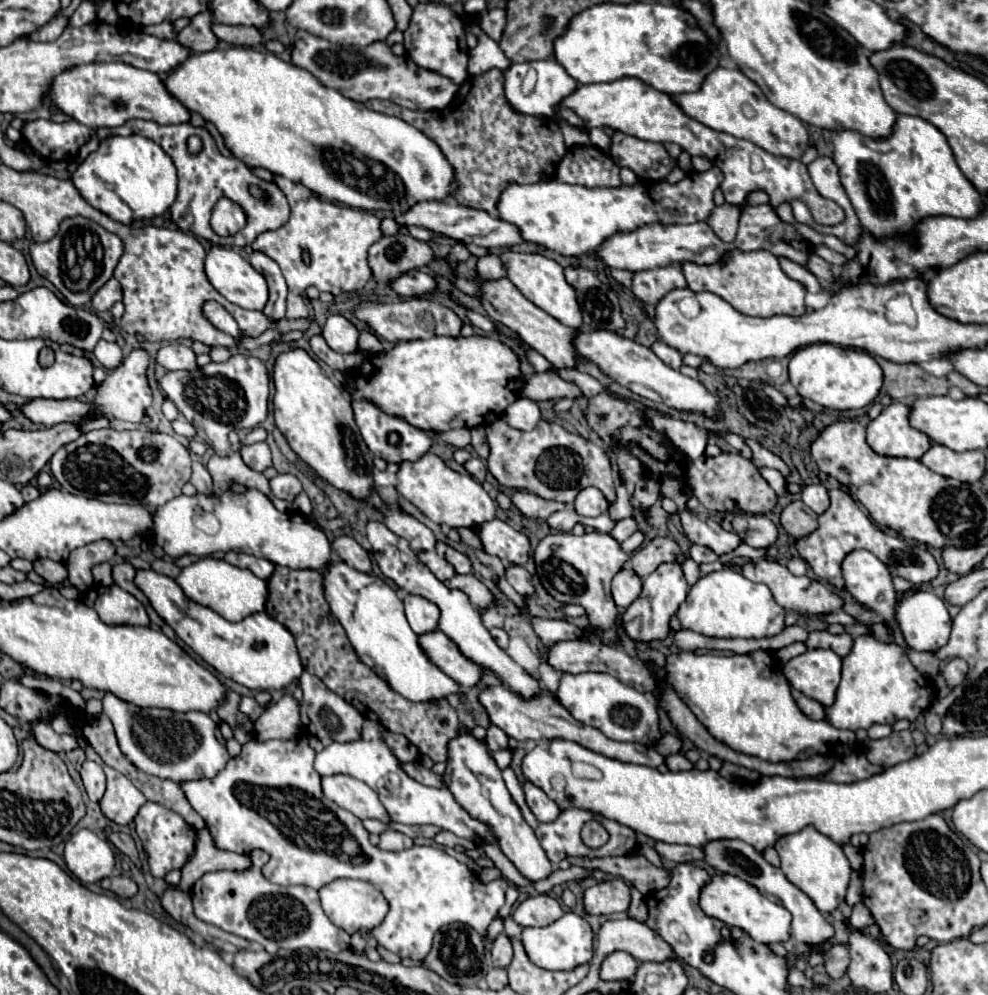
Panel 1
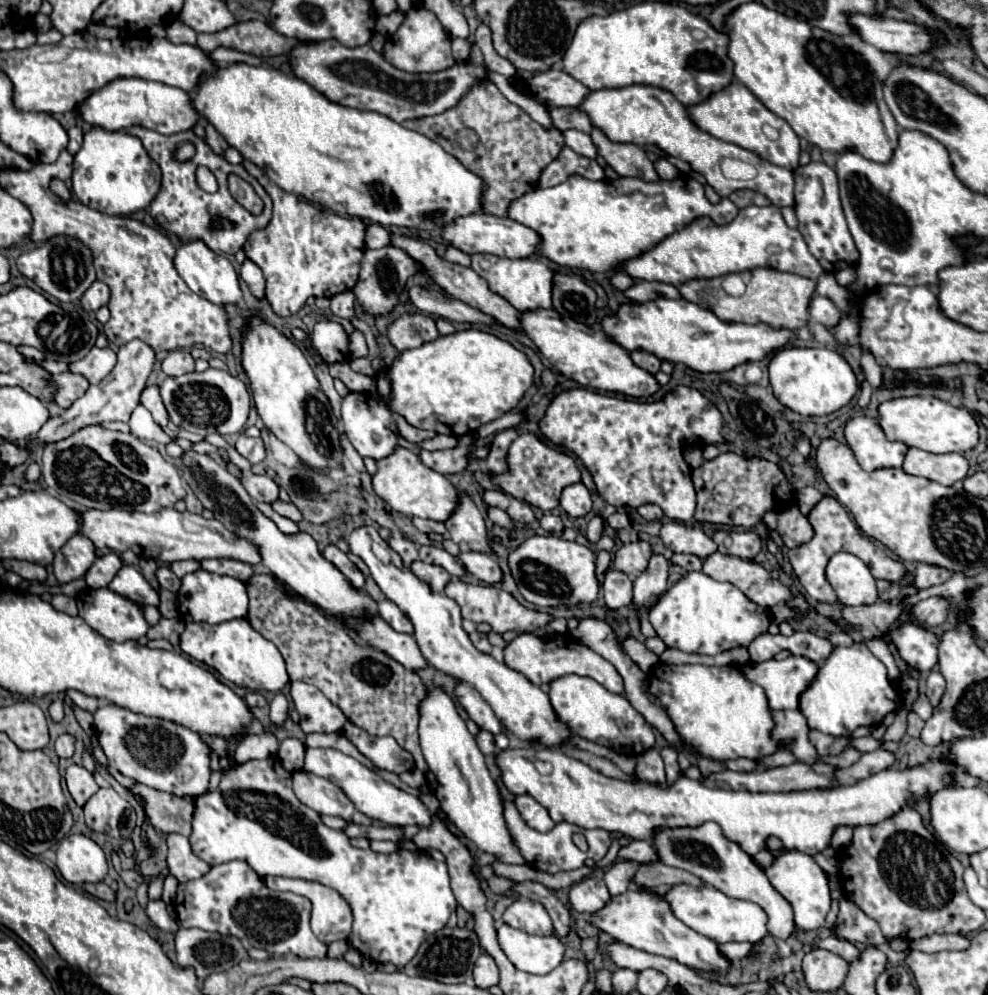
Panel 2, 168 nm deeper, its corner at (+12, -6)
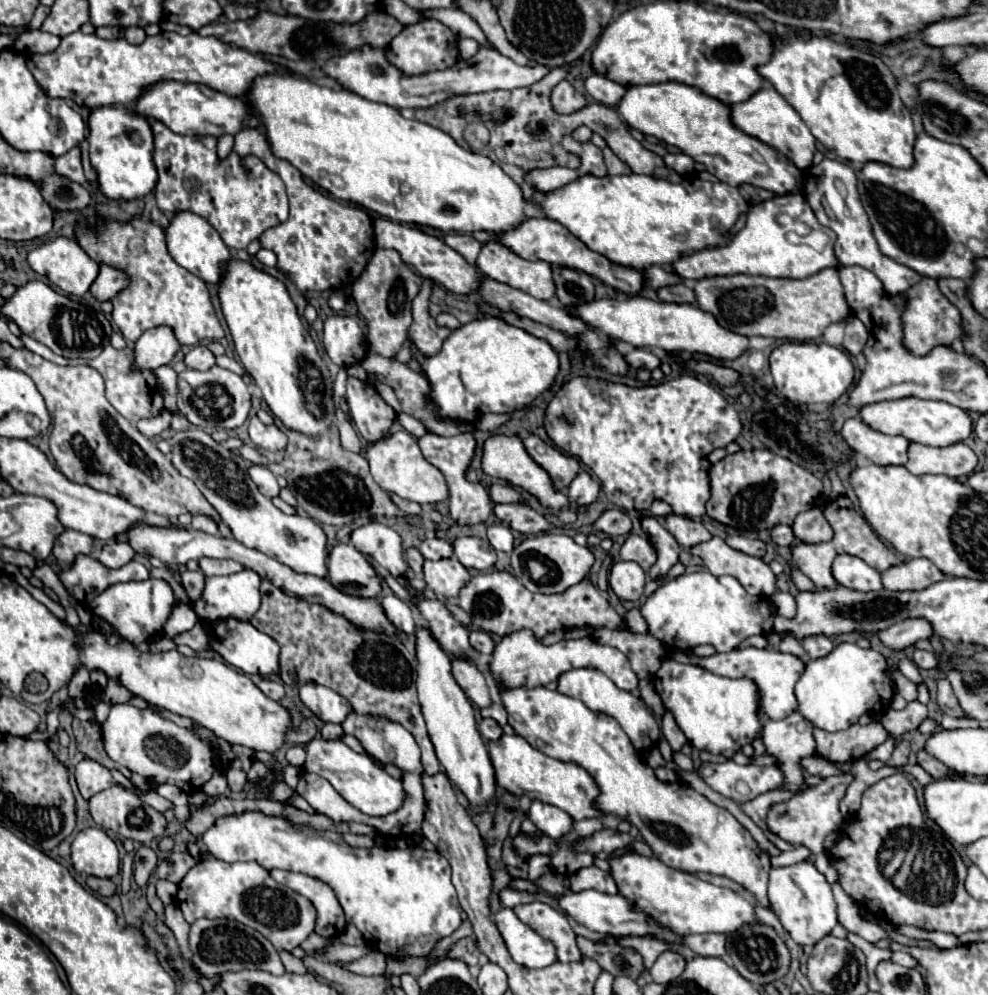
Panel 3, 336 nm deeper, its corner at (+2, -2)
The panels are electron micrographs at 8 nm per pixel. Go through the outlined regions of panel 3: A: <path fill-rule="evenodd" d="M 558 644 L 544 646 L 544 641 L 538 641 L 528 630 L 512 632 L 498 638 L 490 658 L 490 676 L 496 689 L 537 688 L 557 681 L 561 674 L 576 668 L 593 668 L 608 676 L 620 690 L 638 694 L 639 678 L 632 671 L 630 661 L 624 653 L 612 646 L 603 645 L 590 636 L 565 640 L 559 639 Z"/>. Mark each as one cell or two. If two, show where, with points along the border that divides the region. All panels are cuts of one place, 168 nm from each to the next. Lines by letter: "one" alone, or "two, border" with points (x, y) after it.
A: one

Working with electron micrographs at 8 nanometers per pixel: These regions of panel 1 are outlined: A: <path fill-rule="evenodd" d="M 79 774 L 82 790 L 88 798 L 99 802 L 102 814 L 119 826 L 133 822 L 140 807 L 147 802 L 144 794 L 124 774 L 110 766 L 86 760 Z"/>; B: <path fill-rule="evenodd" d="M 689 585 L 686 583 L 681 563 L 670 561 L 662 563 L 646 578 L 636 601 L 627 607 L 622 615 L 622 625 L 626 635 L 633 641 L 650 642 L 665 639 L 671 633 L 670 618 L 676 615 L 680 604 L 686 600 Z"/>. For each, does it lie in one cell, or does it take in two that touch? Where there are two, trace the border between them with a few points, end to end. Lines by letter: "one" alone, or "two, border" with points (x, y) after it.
A: two, border (103, 765), (102, 768), (106, 782), (103, 795), (99, 801)
B: one

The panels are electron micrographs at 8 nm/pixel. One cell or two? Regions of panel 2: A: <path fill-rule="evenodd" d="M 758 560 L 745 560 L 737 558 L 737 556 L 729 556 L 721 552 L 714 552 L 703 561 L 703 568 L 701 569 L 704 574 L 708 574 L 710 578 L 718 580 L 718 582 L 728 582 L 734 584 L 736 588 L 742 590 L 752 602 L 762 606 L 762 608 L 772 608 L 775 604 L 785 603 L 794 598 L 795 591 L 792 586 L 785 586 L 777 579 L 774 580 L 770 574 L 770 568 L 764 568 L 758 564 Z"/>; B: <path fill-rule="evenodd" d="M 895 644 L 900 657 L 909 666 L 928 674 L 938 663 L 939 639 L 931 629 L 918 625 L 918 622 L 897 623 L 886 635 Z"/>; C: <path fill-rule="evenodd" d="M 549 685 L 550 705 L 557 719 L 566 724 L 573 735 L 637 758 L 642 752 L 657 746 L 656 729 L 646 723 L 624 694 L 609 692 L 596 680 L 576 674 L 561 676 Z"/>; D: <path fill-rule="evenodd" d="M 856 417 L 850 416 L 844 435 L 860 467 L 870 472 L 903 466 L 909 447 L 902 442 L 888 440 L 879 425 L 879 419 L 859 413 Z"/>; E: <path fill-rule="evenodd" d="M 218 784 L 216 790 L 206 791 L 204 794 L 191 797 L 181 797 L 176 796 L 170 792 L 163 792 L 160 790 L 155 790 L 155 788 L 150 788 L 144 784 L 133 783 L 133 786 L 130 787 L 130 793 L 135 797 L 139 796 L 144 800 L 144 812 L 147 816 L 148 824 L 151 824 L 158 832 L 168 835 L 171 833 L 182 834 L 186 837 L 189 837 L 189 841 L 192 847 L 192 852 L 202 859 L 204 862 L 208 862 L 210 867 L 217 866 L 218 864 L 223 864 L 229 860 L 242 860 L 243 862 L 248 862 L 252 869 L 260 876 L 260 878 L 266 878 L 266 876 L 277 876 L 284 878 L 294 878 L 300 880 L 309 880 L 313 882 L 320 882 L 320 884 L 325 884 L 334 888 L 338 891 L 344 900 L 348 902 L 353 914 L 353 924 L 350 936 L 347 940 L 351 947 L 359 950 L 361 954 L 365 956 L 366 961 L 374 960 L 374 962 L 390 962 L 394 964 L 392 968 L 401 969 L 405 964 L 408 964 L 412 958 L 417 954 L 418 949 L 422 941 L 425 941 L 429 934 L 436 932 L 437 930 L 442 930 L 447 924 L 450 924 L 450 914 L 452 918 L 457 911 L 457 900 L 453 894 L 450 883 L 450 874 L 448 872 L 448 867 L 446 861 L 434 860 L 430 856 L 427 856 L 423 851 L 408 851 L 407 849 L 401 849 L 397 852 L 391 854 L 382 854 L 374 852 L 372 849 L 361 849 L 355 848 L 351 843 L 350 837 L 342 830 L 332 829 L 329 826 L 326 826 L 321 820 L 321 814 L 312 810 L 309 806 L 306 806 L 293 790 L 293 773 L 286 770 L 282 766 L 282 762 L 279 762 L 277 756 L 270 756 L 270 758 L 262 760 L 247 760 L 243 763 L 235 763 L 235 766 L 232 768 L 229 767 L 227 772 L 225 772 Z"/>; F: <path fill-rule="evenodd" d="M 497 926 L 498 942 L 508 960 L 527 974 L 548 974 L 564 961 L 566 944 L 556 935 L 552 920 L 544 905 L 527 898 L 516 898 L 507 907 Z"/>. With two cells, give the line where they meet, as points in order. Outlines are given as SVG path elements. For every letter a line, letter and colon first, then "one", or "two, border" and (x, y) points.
A: one
B: one
C: one
D: one
E: two, border (192, 798), (193, 814), (190, 821), (191, 832), (189, 836)
F: two, border (501, 922), (532, 934), (546, 935), (554, 933)

